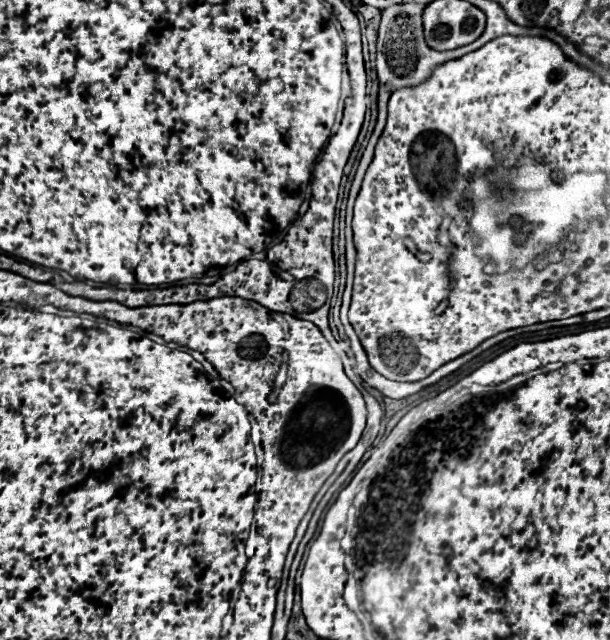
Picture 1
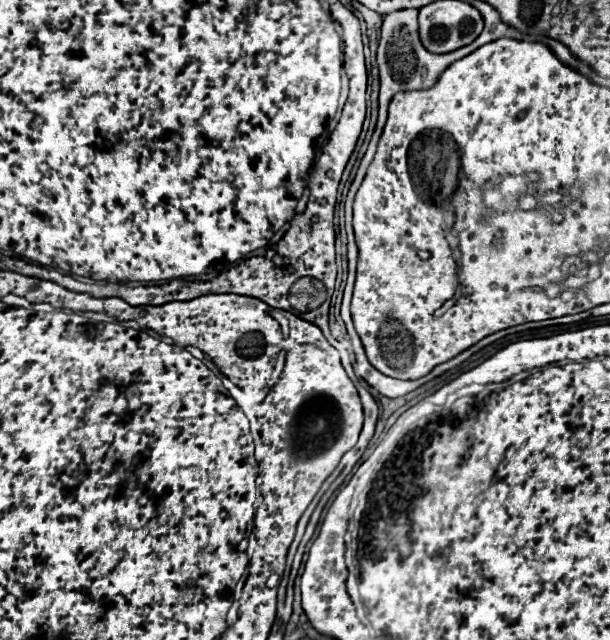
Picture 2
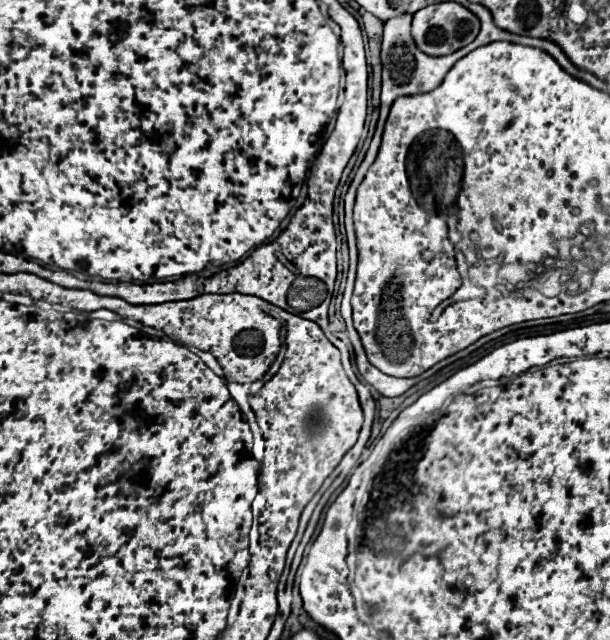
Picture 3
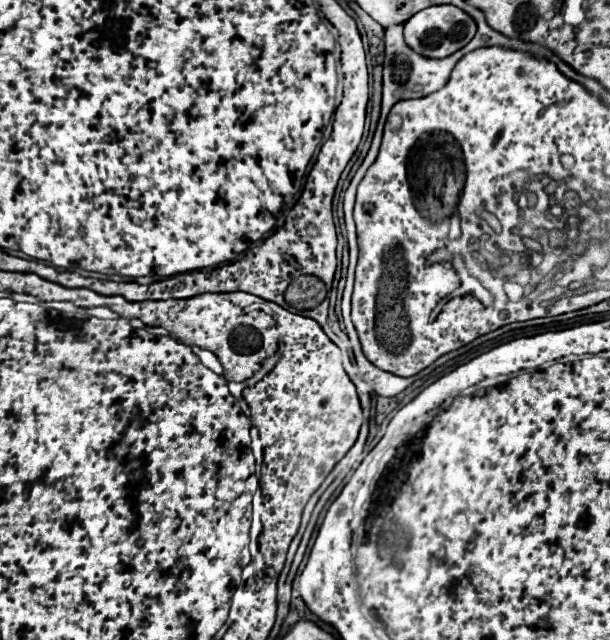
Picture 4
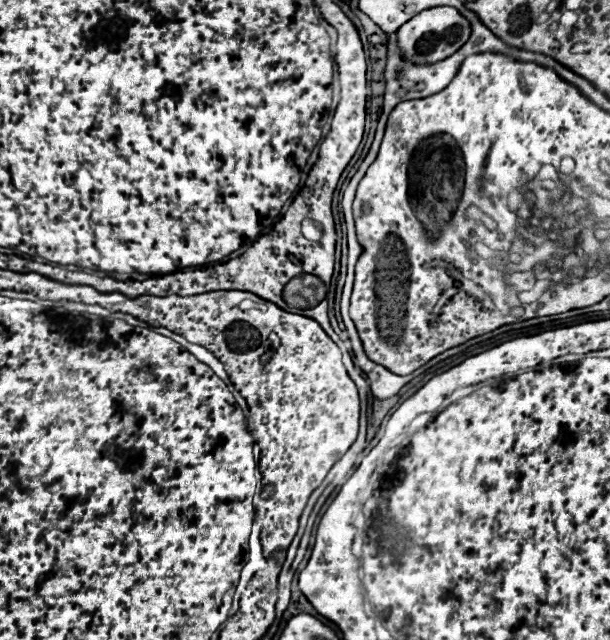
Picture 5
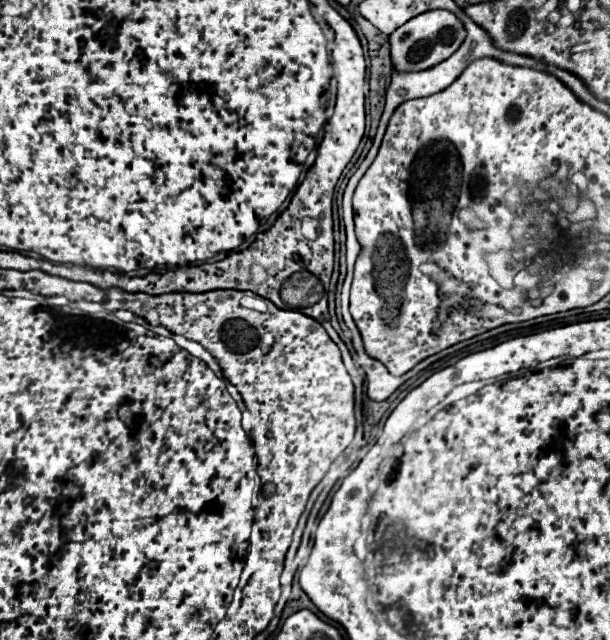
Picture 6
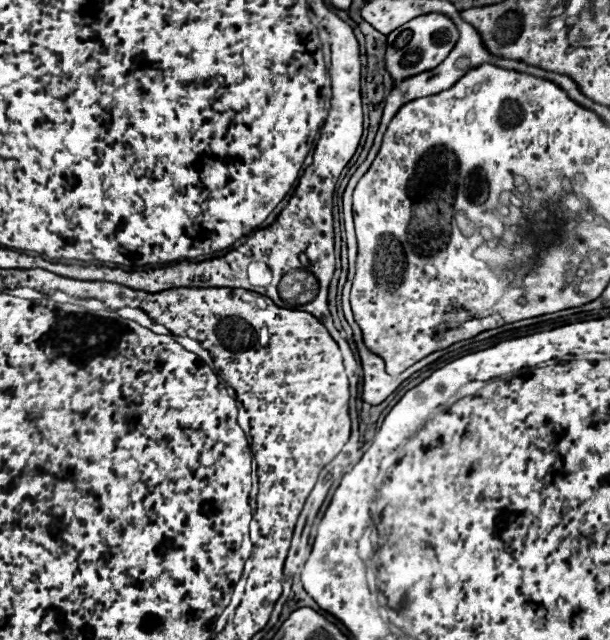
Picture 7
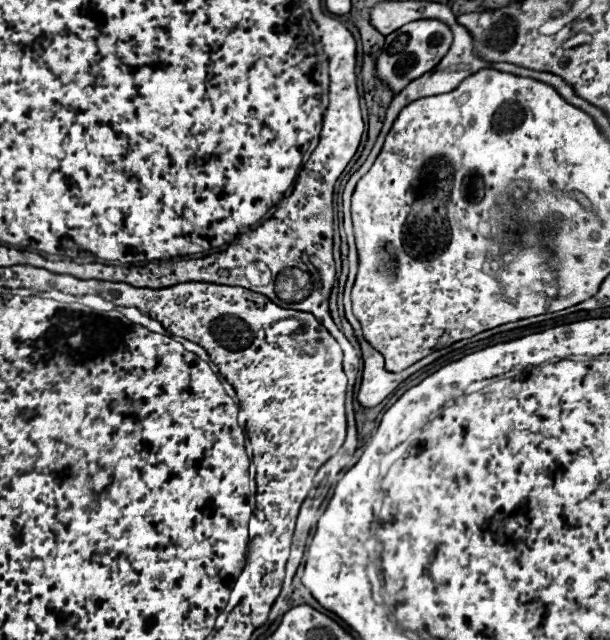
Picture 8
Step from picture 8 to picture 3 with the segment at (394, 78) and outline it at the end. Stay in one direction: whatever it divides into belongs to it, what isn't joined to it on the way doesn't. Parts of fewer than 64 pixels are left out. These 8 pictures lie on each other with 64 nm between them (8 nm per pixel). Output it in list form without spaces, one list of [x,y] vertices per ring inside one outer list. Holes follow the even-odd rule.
[[[458,2],[430,4],[414,14],[414,28],[412,28],[414,42],[422,52],[426,52],[430,56],[444,56],[444,54],[456,52],[456,50],[464,48],[466,44],[470,44],[478,32],[480,32],[478,16]]]

